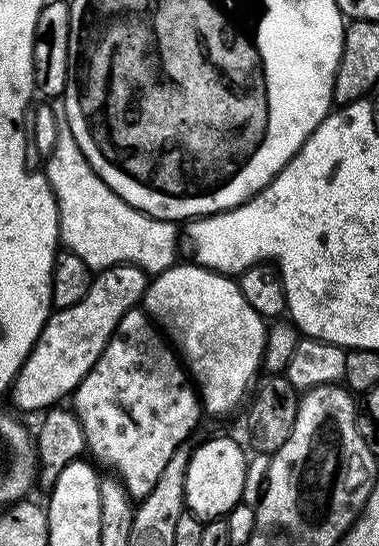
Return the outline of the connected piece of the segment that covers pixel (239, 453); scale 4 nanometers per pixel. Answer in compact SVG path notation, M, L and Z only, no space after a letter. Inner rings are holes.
M216 436L205 444L191 449L186 470L184 502L187 511L207 522L227 517L228 513L245 499L244 483L248 480L248 460L236 440Z

